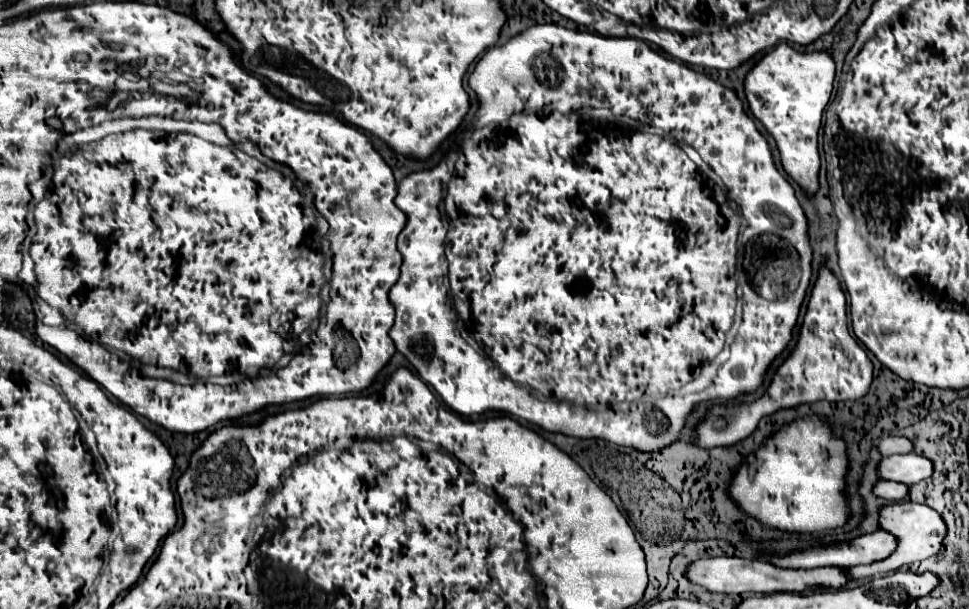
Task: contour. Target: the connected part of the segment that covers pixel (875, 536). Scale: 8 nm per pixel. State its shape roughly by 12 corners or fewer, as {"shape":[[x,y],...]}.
{"shape":[[884,529],[850,543],[766,557],[790,569],[854,567],[886,559],[898,543]]}

